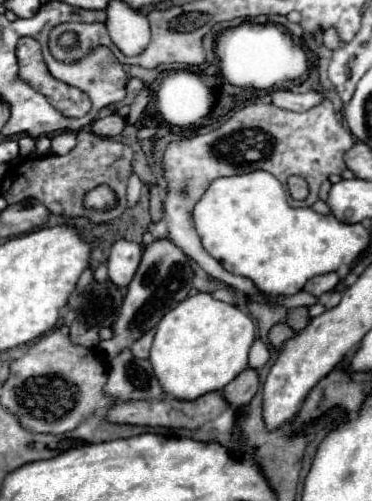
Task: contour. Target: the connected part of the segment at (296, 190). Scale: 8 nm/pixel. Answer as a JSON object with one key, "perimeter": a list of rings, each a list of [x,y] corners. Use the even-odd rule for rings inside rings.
{"perimeter":[[[291,177],[291,179],[287,181],[287,185],[289,185],[291,197],[297,199],[297,201],[301,201],[301,199],[305,199],[305,197],[309,195],[309,187],[307,187],[307,183],[305,183],[301,177]]]}

